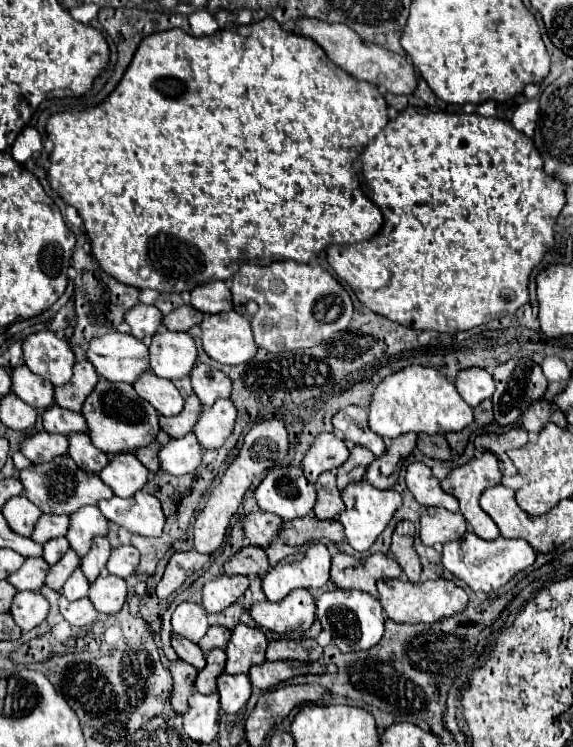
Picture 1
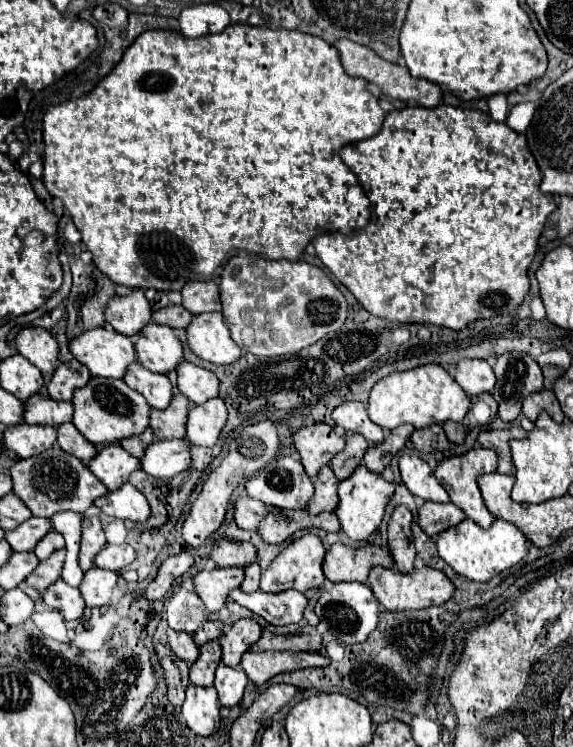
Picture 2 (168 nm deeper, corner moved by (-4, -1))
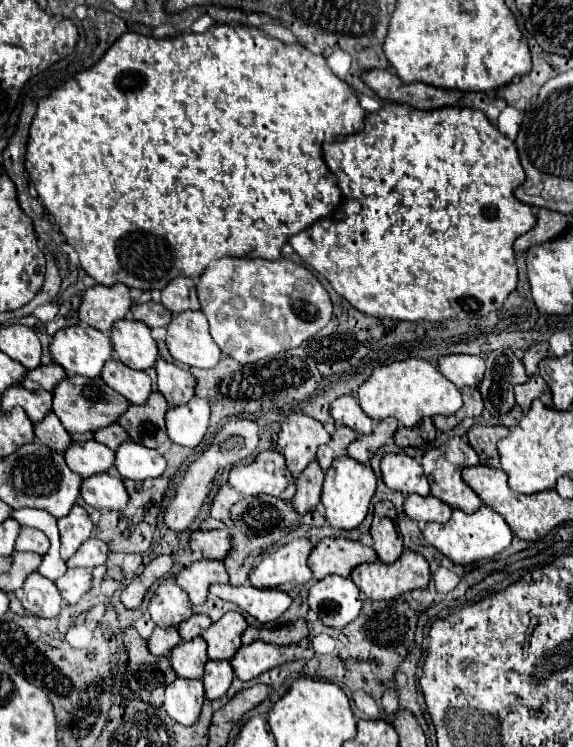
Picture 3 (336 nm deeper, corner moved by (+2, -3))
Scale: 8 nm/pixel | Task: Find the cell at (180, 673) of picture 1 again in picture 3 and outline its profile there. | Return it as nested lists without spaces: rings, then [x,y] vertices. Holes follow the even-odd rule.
[[[134,627],[124,631],[124,641],[130,651],[130,665],[124,673],[124,683],[132,685],[140,699],[154,707],[162,707],[164,689],[176,681],[176,673],[166,657],[156,657],[148,649],[148,641],[142,639]]]

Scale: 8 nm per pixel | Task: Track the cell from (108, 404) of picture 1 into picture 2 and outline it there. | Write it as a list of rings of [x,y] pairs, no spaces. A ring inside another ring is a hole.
[[[90,377],[86,387],[80,387],[74,391],[72,405],[74,405],[72,423],[94,445],[118,443],[124,437],[140,435],[148,427],[150,405],[138,391],[134,391],[126,383],[122,383],[122,379]]]

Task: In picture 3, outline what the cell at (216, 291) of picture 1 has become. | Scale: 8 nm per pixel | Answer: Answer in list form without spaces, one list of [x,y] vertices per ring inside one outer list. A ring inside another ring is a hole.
[[[176,277],[176,281],[170,281],[162,289],[162,303],[174,315],[188,311],[188,309],[200,309],[194,281],[188,277]]]

